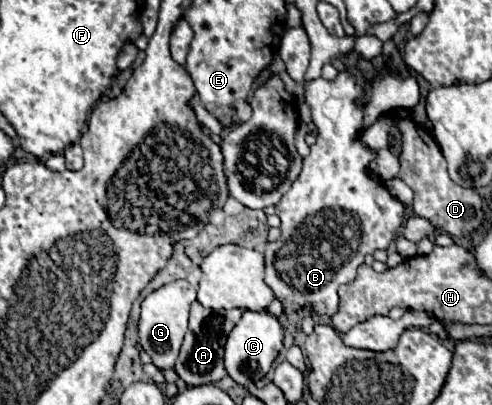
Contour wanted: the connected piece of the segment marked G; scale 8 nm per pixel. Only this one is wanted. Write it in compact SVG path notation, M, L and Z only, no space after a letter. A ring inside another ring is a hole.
M176 279L160 289L152 291L142 301L140 313L140 345L152 357L152 363L158 369L170 369L178 357L184 333L188 331L188 309L196 301L196 287L188 279Z

